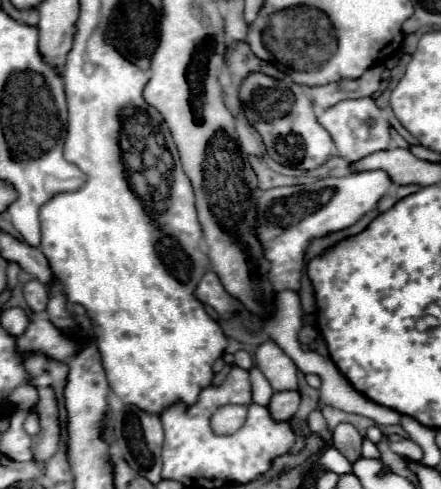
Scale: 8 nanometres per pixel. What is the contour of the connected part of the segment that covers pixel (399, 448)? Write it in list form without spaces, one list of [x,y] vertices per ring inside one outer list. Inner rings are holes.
[[[391,435],[389,437],[389,447],[395,453],[399,453],[401,457],[405,457],[405,459],[411,459],[411,461],[421,461],[423,459],[421,447],[411,439],[405,439],[405,437],[399,437],[399,435]]]

